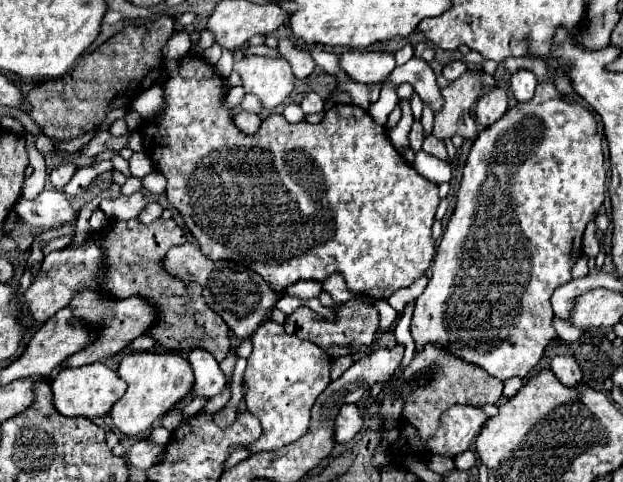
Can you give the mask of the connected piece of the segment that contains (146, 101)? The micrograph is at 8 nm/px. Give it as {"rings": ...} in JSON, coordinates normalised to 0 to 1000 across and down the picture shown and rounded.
{"rings":[[[242,178],[239,187],[226,191],[217,203],[217,212],[210,216],[210,224],[217,232],[223,232],[226,245],[233,245],[233,249],[249,245],[249,237],[262,224],[262,183],[258,178]]]}

